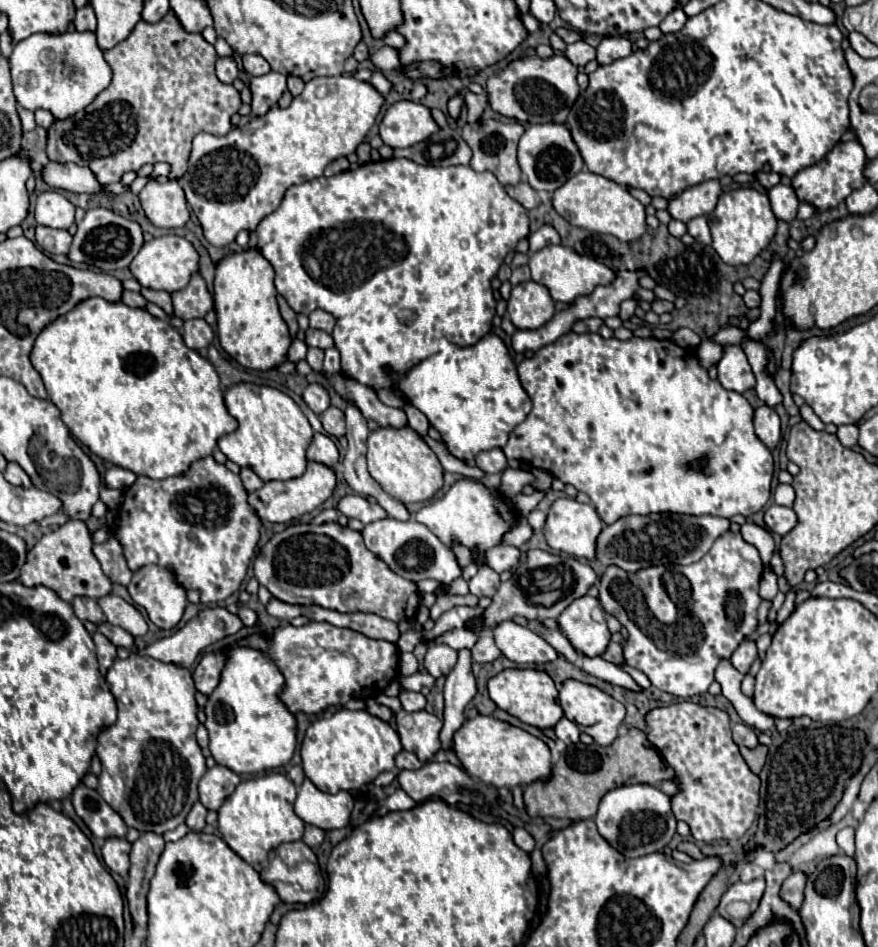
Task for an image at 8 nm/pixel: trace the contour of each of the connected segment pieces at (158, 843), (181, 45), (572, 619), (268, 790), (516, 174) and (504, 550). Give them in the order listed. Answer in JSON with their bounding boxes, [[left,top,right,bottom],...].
[[127,832,165,926],[47,12,241,184],[557,596,611,658],[219,772,305,864],[463,120,525,186],[489,544,521,574]]

